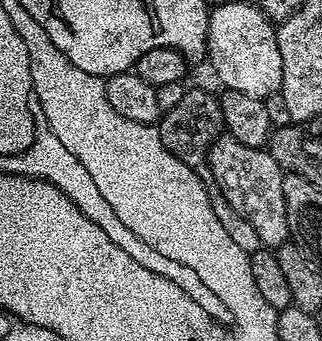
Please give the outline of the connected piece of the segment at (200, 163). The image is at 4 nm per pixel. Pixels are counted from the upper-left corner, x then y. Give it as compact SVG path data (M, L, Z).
M190 87L173 109L163 113L159 121L159 127L163 138L163 146L167 146L167 150L172 156L183 161L206 184L205 189L211 198L211 206L215 210L215 218L219 218L219 222L223 222L223 230L227 230L227 234L231 234L231 239L234 240L235 246L239 246L239 250L250 254L258 251L262 247L259 234L255 234L255 229L251 227L251 222L247 222L247 218L239 215L229 205L227 198L223 198L221 187L213 183L213 175L207 166L209 162L209 148L223 132L220 99L216 95L212 96L211 93L204 92L201 88Z

